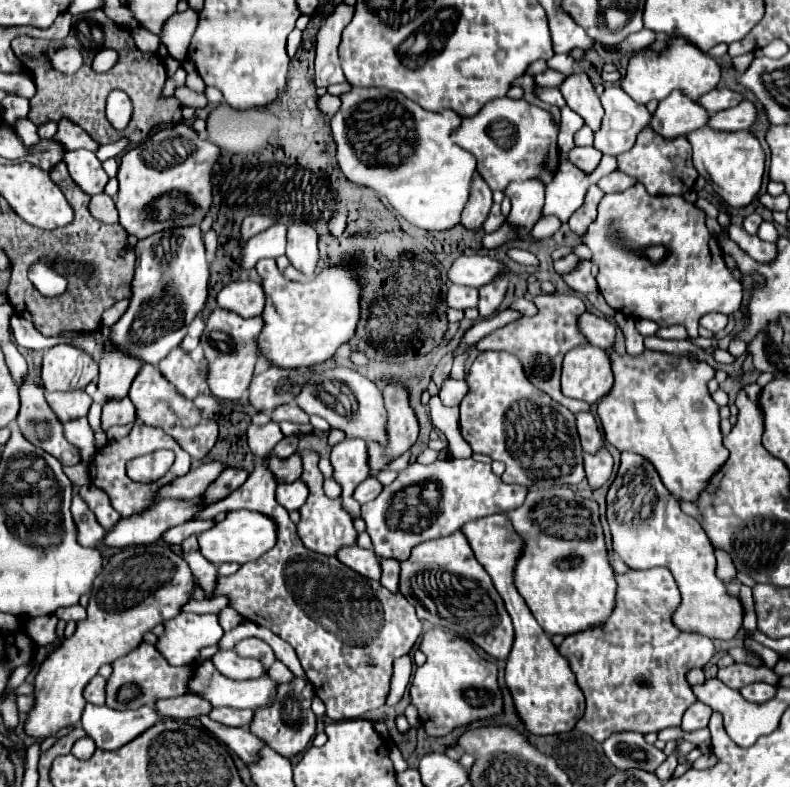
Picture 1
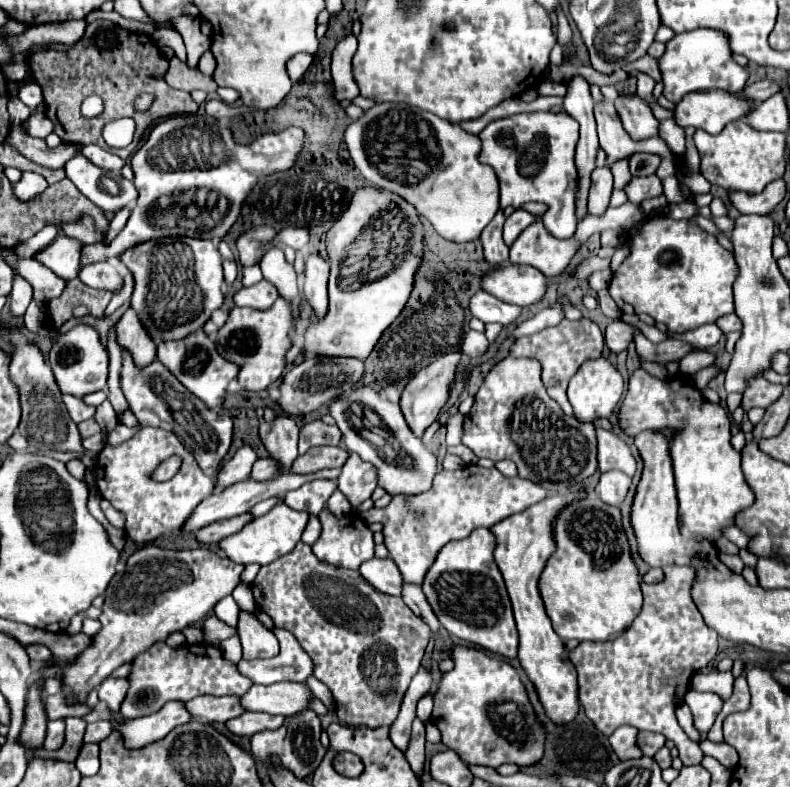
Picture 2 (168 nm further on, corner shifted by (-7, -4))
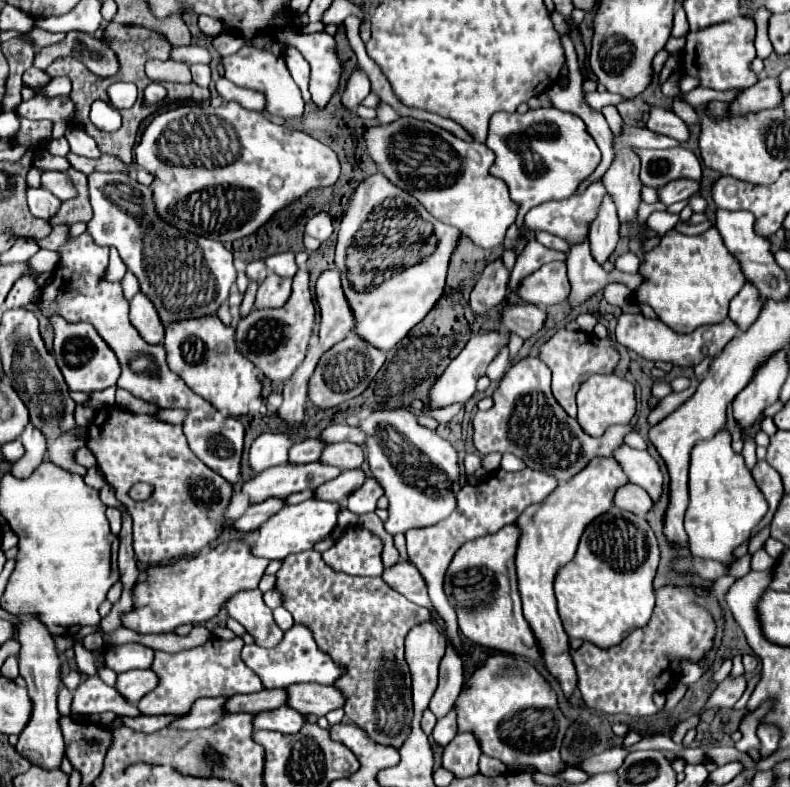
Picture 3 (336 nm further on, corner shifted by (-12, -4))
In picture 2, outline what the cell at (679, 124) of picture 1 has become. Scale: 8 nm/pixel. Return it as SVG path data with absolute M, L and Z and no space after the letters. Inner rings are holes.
M697 91L685 95L675 105L673 119L679 127L695 127L703 129L711 135L723 131L723 127L731 121L743 119L749 109L749 101L729 95L725 91Z

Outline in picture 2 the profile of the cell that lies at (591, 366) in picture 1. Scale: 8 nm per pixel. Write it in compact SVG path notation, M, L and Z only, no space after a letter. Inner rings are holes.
M601 357L601 359L591 359L585 361L579 371L573 375L573 379L569 381L569 401L575 409L575 417L579 417L581 421L593 421L595 417L609 417L617 411L621 395L623 395L623 377L621 373L615 369L615 365Z

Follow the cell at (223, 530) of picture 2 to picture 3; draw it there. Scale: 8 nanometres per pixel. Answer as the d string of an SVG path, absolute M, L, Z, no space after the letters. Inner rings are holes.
M268 499L262 503L254 503L246 509L246 513L234 523L234 527L238 531L254 531L258 529L266 519L270 519L270 515L276 515L286 503L282 499Z

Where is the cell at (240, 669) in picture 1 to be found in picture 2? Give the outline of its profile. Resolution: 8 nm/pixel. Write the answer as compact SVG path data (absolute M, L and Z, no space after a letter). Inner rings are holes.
M277 629L277 633L281 643L281 653L277 657L253 661L241 659L237 669L241 671L241 675L249 675L249 679L259 685L281 681L306 682L307 677L313 673L313 663L309 655L299 647L297 639L289 631Z

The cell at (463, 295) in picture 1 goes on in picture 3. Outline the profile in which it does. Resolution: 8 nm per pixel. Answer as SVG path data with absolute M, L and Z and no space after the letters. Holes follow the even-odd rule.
M504 305L500 309L500 315L502 315L502 323L524 339L536 335L548 319L546 311L536 305Z

